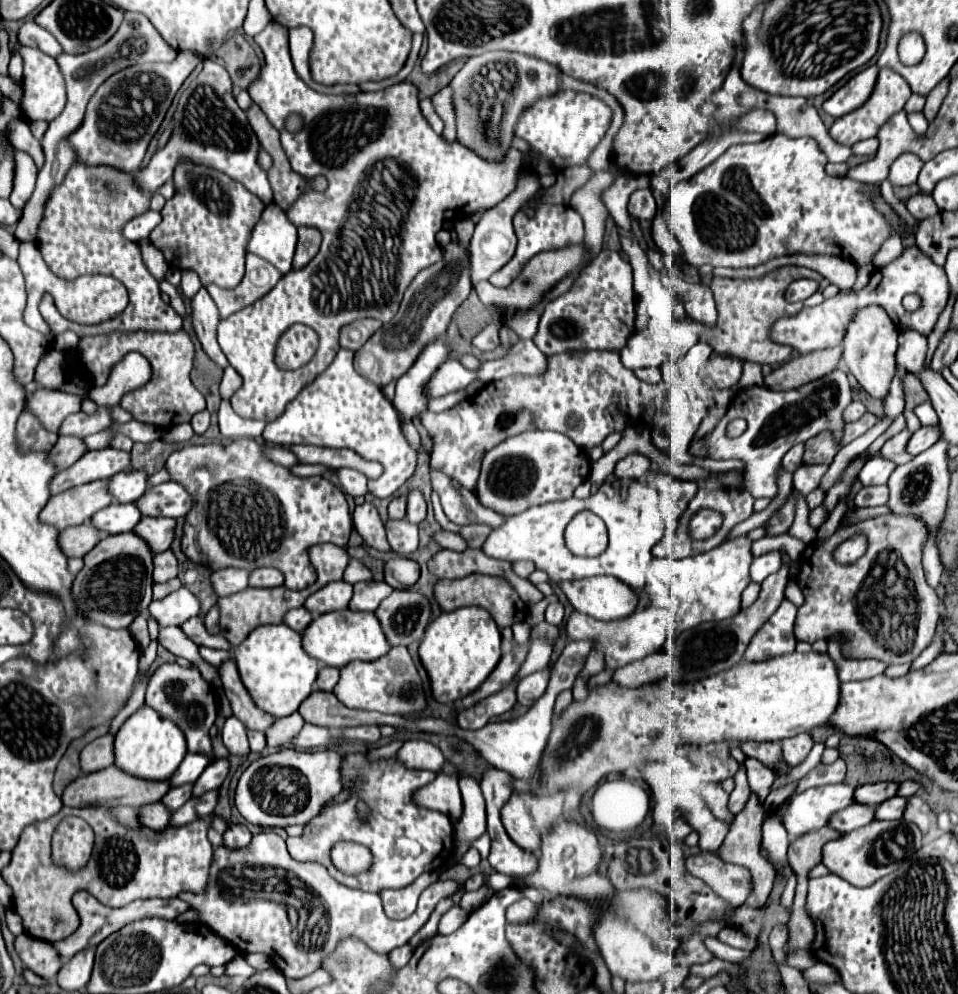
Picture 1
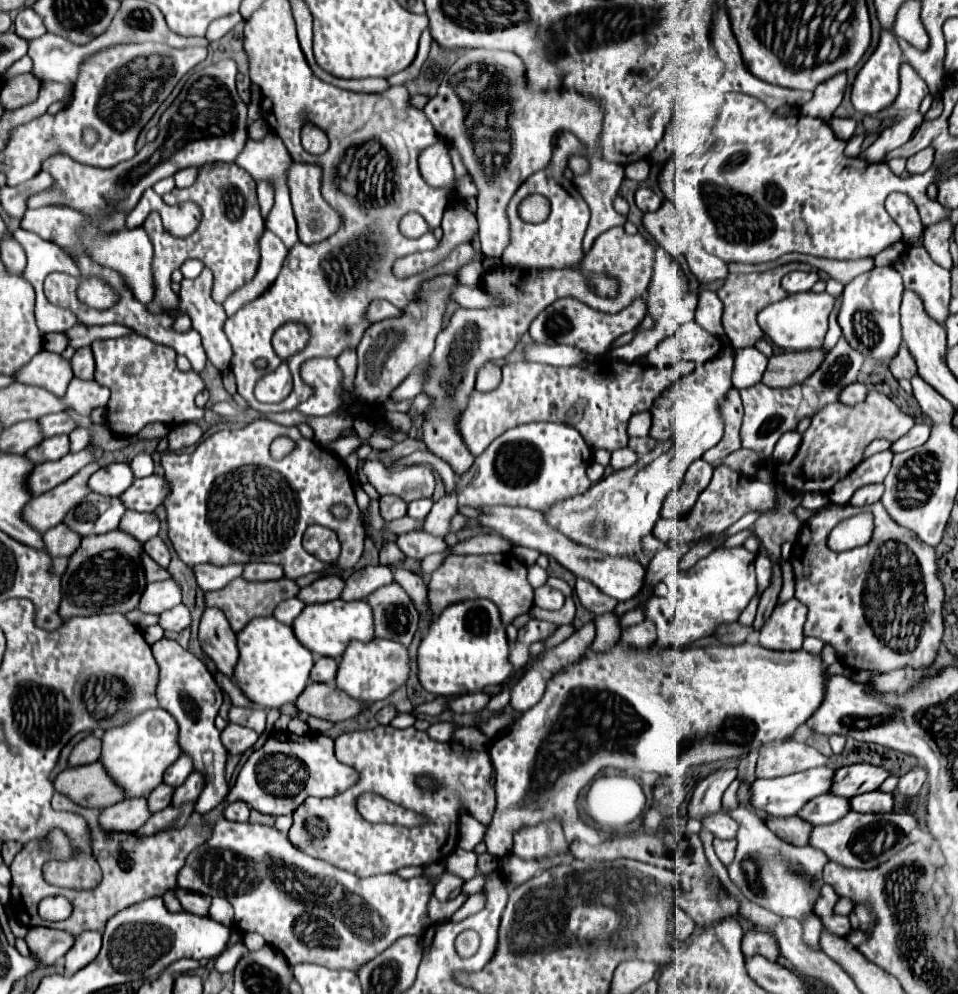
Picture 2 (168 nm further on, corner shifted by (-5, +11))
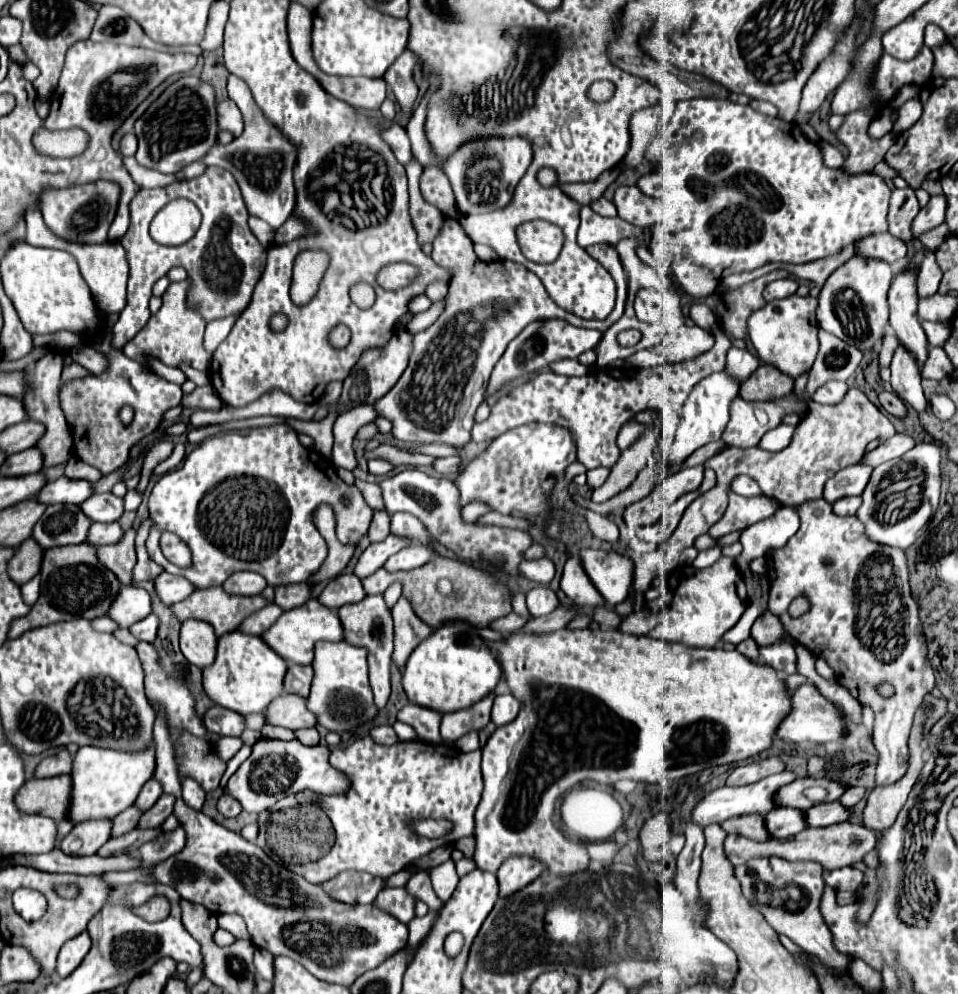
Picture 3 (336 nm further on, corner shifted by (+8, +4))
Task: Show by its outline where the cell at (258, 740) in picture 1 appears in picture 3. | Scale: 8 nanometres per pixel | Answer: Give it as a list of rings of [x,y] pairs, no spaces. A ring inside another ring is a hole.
[[[211,707],[205,717],[203,717],[203,723],[207,727],[207,731],[211,733],[217,733],[217,735],[233,735],[233,737],[241,737],[241,733],[245,731],[245,717],[235,713],[235,711],[229,711],[225,707]]]

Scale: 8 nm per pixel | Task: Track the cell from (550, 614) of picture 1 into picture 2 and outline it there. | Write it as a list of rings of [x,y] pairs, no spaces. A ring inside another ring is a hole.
[[[544,584],[534,592],[534,604],[540,608],[546,608],[546,610],[560,610],[564,606],[564,594],[560,590]]]

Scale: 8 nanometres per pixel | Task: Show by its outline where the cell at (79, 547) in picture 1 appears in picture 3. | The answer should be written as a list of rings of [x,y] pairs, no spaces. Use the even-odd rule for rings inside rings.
[[[25,539],[25,543],[17,547],[17,555],[9,561],[9,577],[19,585],[33,579],[41,571],[43,553],[45,549],[35,539]]]

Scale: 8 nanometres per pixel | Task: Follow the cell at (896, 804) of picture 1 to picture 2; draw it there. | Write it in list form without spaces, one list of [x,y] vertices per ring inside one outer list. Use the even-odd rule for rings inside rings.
[[[880,790],[850,798],[850,810],[854,812],[890,812],[892,806],[894,806],[892,794],[884,794]]]

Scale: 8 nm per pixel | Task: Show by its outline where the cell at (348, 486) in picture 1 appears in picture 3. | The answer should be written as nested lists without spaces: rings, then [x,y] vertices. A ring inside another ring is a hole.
[[[407,469],[381,481],[381,493],[383,493],[385,511],[389,515],[397,511],[407,511],[415,515],[441,545],[455,551],[459,557],[465,557],[465,559],[485,557],[489,561],[493,559],[493,555],[501,555],[505,557],[505,565],[501,571],[509,575],[519,575],[517,563],[521,561],[521,553],[531,545],[531,537],[519,529],[479,527],[475,523],[465,525],[461,521],[461,507],[457,507],[457,489],[453,487],[451,479],[435,479],[417,469]]]

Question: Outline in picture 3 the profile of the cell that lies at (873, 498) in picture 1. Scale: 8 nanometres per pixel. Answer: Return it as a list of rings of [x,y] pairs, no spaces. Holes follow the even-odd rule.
[[[845,497],[833,503],[833,511],[837,515],[855,515],[861,507],[861,497]]]

